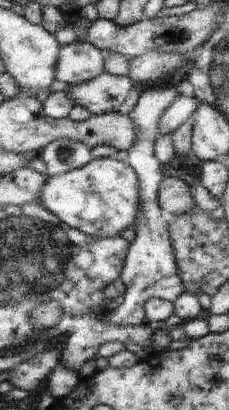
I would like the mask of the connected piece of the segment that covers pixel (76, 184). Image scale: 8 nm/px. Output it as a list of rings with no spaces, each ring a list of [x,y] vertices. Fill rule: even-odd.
[[[95,157],[87,165],[50,176],[40,193],[41,205],[57,214],[73,229],[96,238],[118,236],[127,227],[136,225],[140,212],[140,179],[134,167],[116,157]]]

